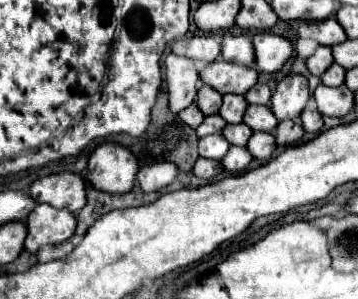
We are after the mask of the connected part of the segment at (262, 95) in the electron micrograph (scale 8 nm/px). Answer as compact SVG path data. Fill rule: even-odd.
M257 83L257 85L253 85L243 97L245 97L245 101L247 101L249 105L269 105L271 91L269 91L267 85Z

